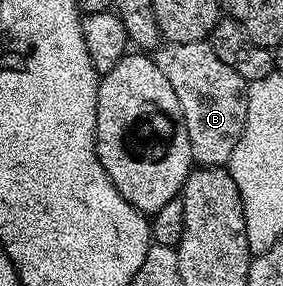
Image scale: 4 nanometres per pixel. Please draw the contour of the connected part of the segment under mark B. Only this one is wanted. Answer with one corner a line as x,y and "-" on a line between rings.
208,42
178,43
172,48
173,56
167,62
171,89
179,97
187,137
191,141
194,164
202,167
219,167
228,164
235,145
247,121
247,84
231,65
219,61
219,53

